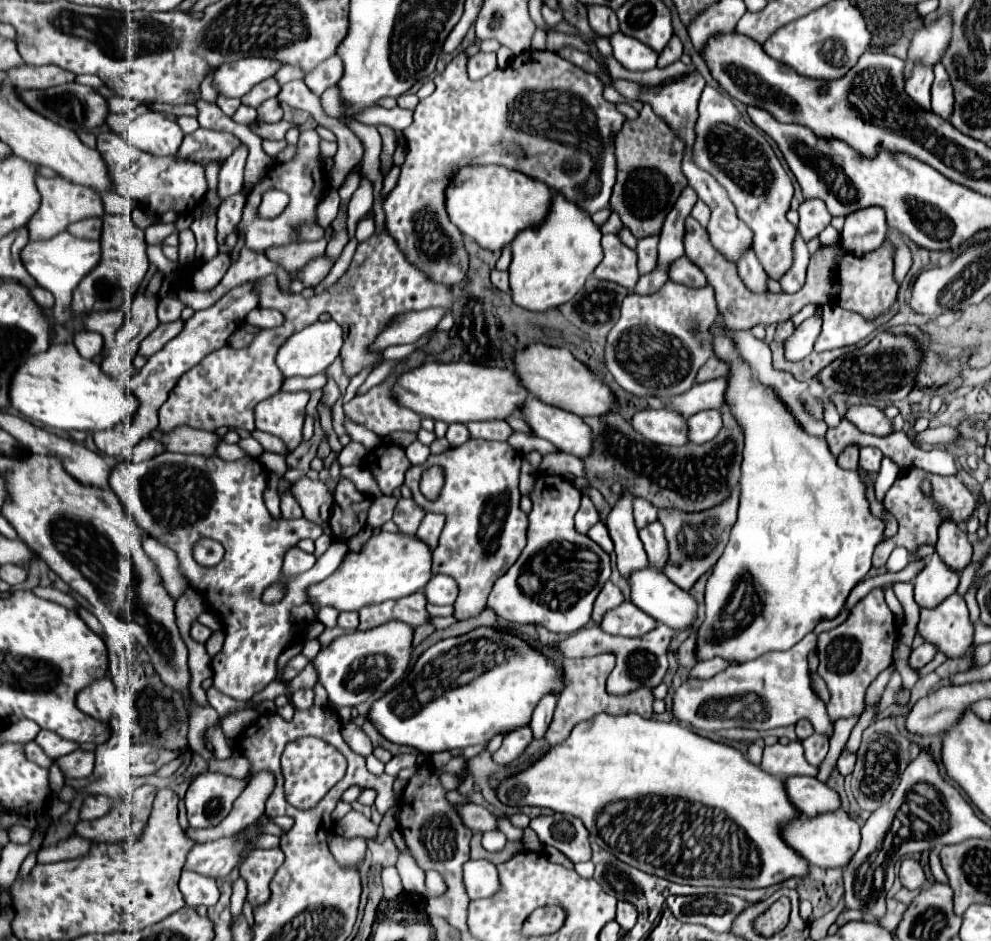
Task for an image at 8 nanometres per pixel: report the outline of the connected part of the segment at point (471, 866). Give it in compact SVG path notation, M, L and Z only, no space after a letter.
M469 859L463 865L463 883L467 889L467 895L471 899L483 899L491 897L493 893L499 891L499 877L497 869L491 861L487 859Z

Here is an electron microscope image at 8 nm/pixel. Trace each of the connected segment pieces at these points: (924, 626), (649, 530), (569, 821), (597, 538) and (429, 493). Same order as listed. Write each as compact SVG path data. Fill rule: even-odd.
M953 593L937 609L921 609L917 631L947 659L955 659L971 651L975 625L969 619L965 599Z
M655 521L655 523L647 525L645 529L641 529L639 537L641 537L643 545L645 545L645 551L649 555L651 567L657 569L657 571L665 571L665 565L669 563L669 559L667 559L669 551L667 551L667 541L665 541L663 525L659 521Z
M561 813L541 815L531 819L529 827L539 835L541 843L559 849L573 863L591 859L589 833L577 817L561 815Z
M597 523L595 527L591 527L591 531L587 533L605 553L613 553L613 541L611 541L611 537L609 537L609 529L607 529L607 525L605 523Z
M431 467L423 473L423 479L421 479L421 493L429 499L435 499L439 495L443 487L443 471L441 467Z

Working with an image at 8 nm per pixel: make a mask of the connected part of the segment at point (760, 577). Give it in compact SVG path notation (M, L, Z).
M717 315L715 323L709 327L709 335L711 335L711 349L713 349L713 355L727 363L729 365L729 371L725 375L727 379L727 391L725 391L725 405L729 407L729 411L733 413L735 421L741 425L741 431L745 435L745 449L743 449L743 475L741 475L741 497L739 497L739 517L737 517L737 523L733 525L731 529L731 537L729 537L729 543L723 551L723 555L719 557L719 561L715 563L713 571L711 571L711 577L707 579L707 587L705 587L705 619L699 627L699 633L697 633L697 659L699 661L705 661L705 659L711 659L711 657L723 657L723 659L729 659L729 661L739 661L739 663L745 663L745 661L751 661L751 659L757 659L769 651L787 651L791 649L795 643L799 643L809 631L815 629L815 625L823 619L833 619L839 615L839 611L843 609L851 589L867 575L867 571L871 569L871 555L873 555L873 549L877 547L877 543L881 541L883 537L883 529L885 529L885 523L881 519L877 519L873 513L871 513L871 507L869 507L869 499L865 497L865 491L867 491L867 485L865 481L861 479L861 473L857 469L849 471L849 469L843 469L837 465L837 457L831 453L829 449L829 443L825 437L813 437L809 435L801 425L799 421L793 417L793 413L789 411L789 407L779 399L779 395L775 393L773 387L765 387L757 381L757 373L751 369L751 365L741 357L739 349L737 349L737 343L733 337L729 337L729 329L723 321L723 317Z

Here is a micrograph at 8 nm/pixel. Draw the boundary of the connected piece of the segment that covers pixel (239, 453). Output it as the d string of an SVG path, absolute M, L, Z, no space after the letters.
M225 441L219 443L217 455L219 455L221 459L225 459L225 461L239 461L239 459L249 457L249 455L247 455L239 445L229 445L229 443L225 443Z

